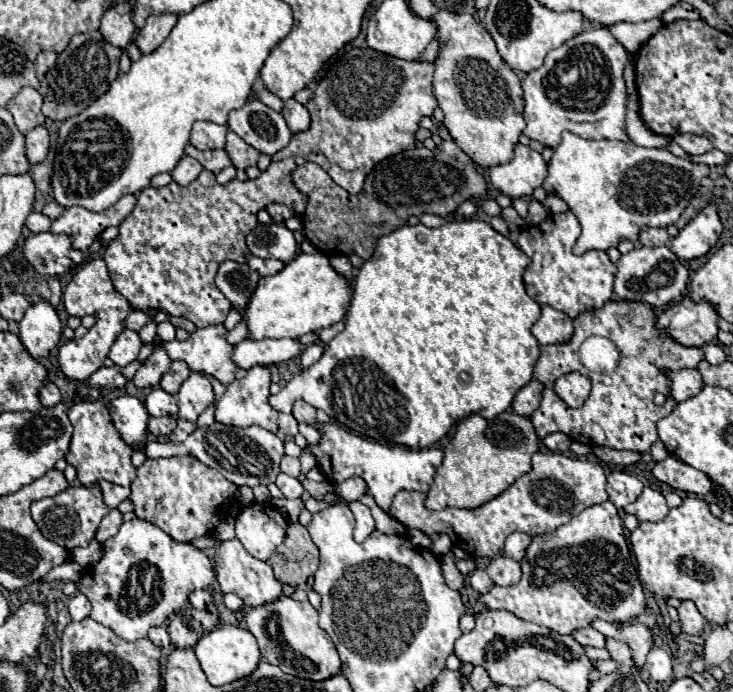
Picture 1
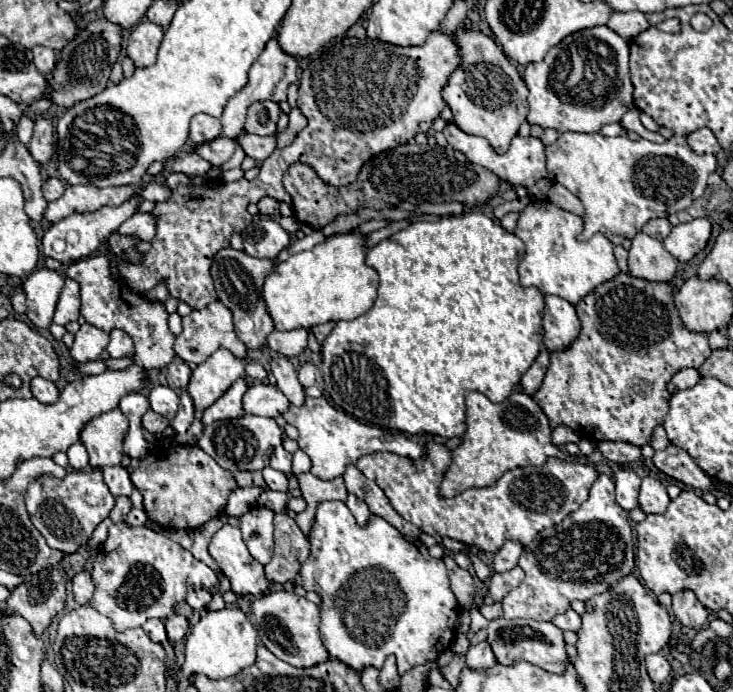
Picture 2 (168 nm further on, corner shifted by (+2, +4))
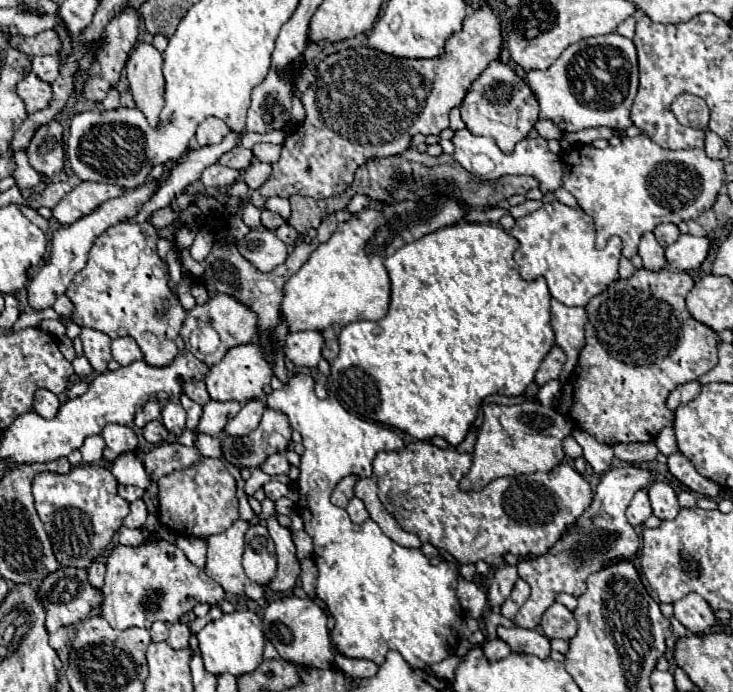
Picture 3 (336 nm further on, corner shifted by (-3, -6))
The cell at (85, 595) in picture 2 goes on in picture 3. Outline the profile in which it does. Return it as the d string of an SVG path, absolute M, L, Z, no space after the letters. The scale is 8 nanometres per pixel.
M94 562L94 564L88 568L88 582L90 582L90 586L96 588L96 590L100 590L100 588L102 588L102 582L104 582L104 574L106 574L104 564Z

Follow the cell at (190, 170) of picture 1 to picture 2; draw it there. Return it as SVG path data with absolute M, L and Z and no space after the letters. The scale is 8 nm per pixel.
M187 152L187 154L179 154L175 164L173 164L173 172L183 172L187 176L205 176L213 166L203 160L201 156L197 156L195 152Z

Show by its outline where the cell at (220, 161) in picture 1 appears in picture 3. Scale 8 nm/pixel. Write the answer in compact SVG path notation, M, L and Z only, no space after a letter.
M236 146L234 150L226 152L218 162L220 162L222 166L228 166L228 168L234 168L234 170L242 172L242 170L246 170L246 168L250 166L252 158L254 158L254 156L252 156L250 150L242 148L242 146Z

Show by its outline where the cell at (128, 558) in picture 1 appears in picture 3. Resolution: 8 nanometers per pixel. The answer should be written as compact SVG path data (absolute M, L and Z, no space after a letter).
M150 540L142 546L114 544L106 562L106 582L100 592L102 618L116 630L134 626L150 628L156 620L172 624L200 602L220 604L224 600L222 586L196 568L180 548L164 540Z

